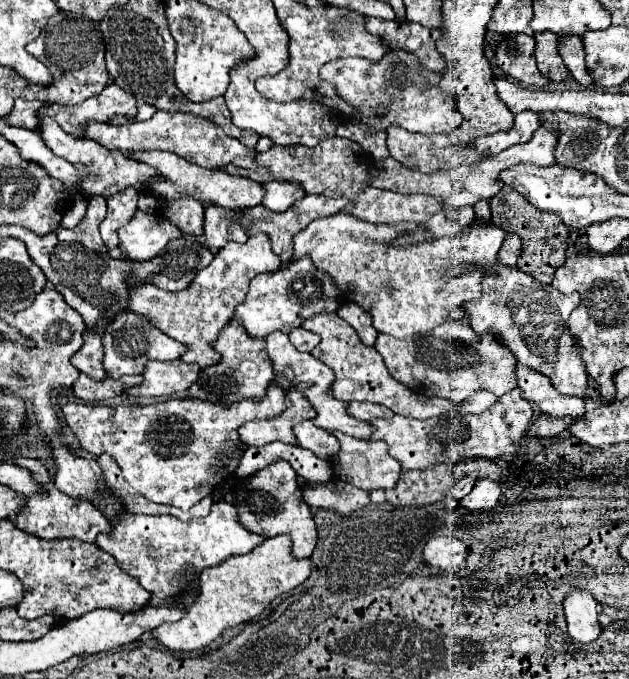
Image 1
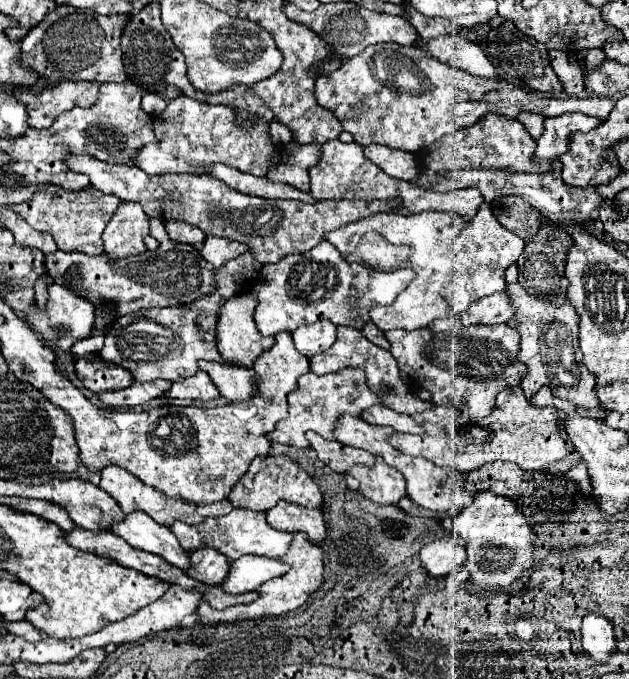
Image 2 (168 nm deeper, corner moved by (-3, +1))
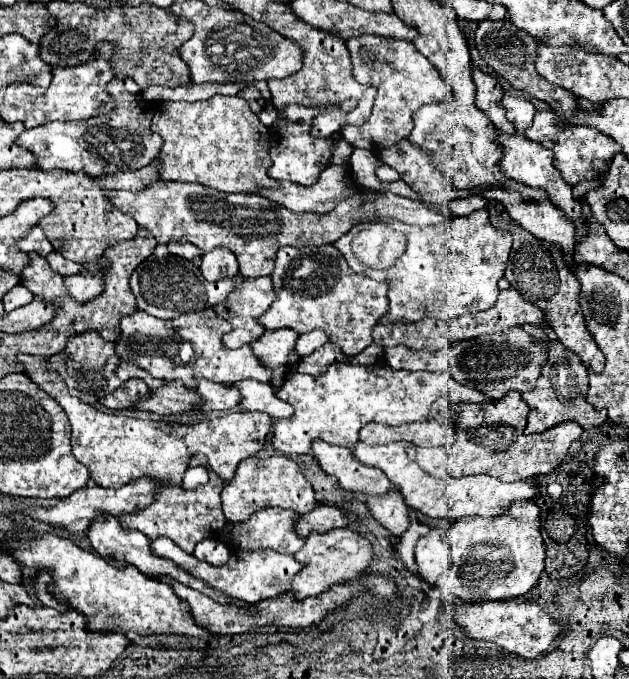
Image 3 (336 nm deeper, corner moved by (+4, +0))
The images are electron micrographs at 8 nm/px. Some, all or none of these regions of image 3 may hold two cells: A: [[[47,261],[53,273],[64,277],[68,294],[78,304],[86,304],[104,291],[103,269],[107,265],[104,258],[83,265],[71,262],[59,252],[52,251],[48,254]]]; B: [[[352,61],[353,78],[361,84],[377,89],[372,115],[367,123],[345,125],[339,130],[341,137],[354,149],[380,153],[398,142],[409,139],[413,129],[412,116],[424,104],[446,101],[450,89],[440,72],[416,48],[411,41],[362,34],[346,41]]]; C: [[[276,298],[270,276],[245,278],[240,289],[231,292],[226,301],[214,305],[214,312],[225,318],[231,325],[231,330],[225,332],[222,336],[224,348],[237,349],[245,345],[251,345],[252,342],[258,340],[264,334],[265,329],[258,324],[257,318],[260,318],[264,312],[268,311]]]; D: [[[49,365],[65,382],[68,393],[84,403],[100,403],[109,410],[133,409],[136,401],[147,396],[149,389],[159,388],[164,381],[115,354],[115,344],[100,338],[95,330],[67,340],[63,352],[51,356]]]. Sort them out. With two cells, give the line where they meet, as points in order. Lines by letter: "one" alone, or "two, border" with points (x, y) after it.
A: two, border (85, 265), (82, 273), (64, 277)
B: one
C: one
D: two, border (149, 388), (140, 378), (129, 378), (109, 394), (104, 395), (99, 401)

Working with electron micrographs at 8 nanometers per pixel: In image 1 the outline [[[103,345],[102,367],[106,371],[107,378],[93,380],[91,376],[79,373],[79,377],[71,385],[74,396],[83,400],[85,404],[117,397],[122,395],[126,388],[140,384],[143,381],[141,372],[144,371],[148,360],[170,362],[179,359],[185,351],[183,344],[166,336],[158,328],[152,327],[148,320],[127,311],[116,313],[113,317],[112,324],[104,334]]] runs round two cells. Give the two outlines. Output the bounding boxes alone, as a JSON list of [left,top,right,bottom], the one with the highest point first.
[[102,311,185,380],[71,373,143,404]]

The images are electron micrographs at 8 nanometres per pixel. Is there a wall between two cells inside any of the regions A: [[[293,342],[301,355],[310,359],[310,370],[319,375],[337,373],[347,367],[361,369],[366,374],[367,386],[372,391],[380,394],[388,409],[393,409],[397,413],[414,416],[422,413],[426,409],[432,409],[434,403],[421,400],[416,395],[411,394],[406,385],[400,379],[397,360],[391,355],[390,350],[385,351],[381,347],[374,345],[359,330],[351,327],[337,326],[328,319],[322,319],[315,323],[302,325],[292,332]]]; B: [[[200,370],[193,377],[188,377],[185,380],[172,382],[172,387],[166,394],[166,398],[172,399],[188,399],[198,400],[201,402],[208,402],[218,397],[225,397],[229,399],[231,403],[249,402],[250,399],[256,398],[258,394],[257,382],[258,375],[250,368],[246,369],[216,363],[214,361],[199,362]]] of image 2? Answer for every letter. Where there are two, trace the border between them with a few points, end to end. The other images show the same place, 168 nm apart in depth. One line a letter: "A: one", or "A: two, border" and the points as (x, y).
A: two, border (338, 326), (336, 328), (336, 338), (330, 347), (322, 352), (318, 352), (310, 360)
B: two, border (200, 370), (214, 382), (214, 385), (222, 395)

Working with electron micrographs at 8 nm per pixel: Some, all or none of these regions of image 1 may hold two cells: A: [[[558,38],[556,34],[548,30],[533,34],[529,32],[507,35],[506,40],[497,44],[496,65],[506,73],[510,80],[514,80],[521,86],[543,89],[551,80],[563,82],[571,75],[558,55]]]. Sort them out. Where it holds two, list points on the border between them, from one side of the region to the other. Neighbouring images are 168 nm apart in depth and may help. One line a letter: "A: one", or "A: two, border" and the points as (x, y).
A: two, border (533, 34), (535, 39), (534, 56), (536, 65), (550, 80)

